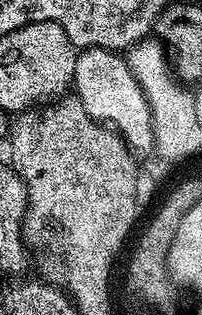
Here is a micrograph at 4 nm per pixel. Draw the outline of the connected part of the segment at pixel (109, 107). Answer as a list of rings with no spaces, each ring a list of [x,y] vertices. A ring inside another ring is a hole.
[[[113,51],[110,60],[106,60],[106,56],[90,60],[90,68],[94,68],[98,76],[73,76],[72,79],[73,87],[77,88],[76,95],[88,110],[88,114],[100,122],[111,122],[128,141],[131,149],[153,149],[154,127],[150,117],[150,107],[125,59],[117,51]],[[106,68],[114,68],[114,72],[106,76]]]

